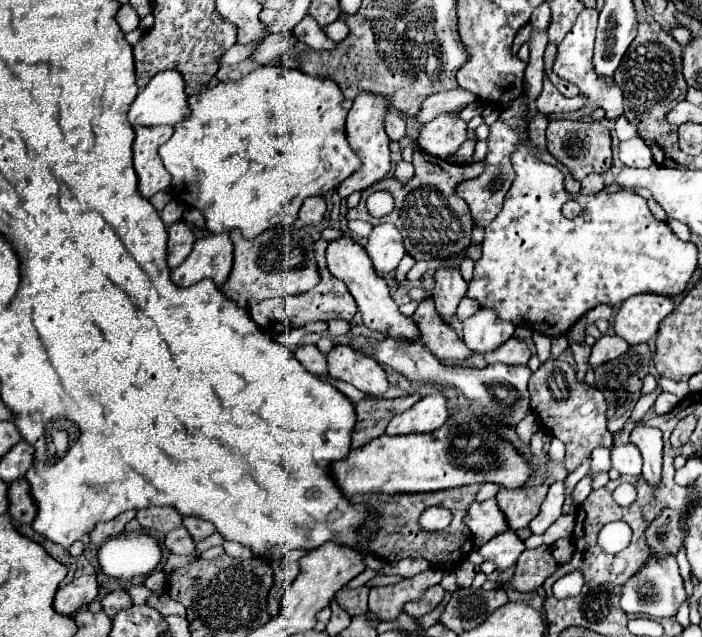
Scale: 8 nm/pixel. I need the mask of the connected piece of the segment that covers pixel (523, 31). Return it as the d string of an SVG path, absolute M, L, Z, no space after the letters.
M527 23L525 26L519 29L516 39L514 39L512 44L512 53L516 55L520 47L530 39L530 33L532 33L531 23Z

